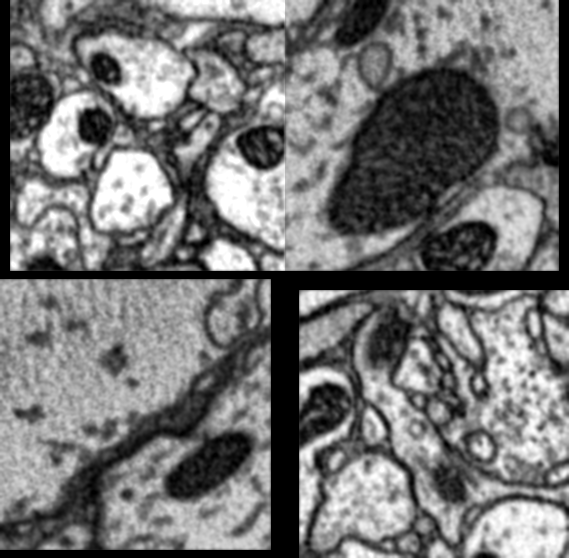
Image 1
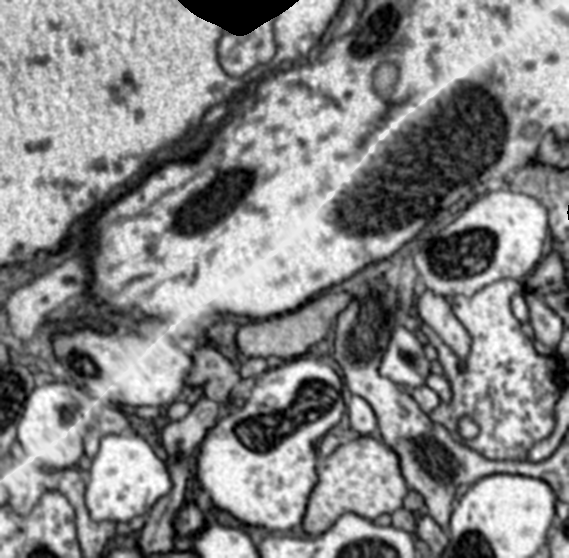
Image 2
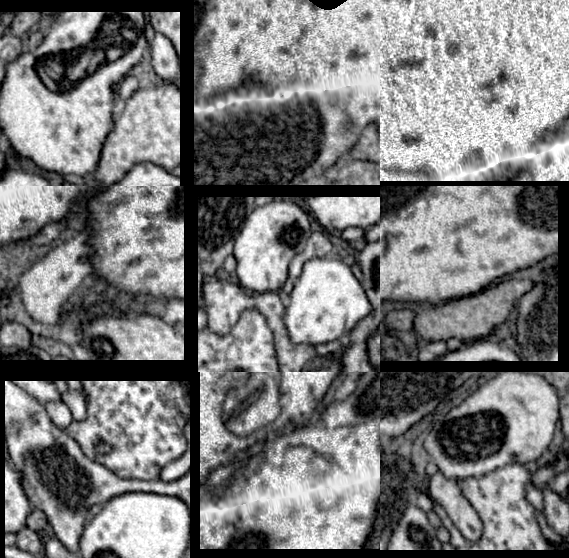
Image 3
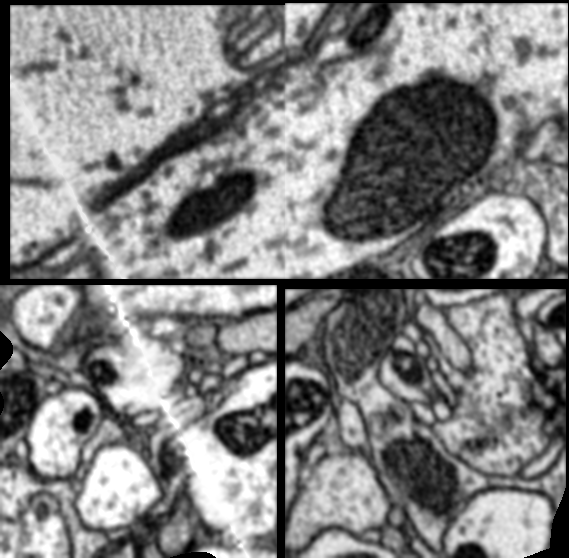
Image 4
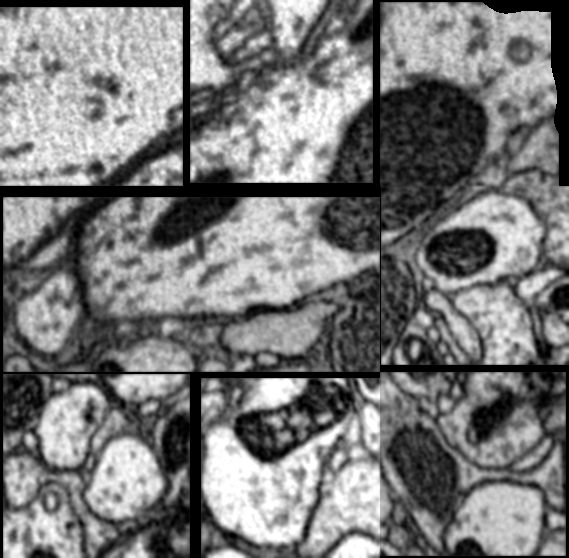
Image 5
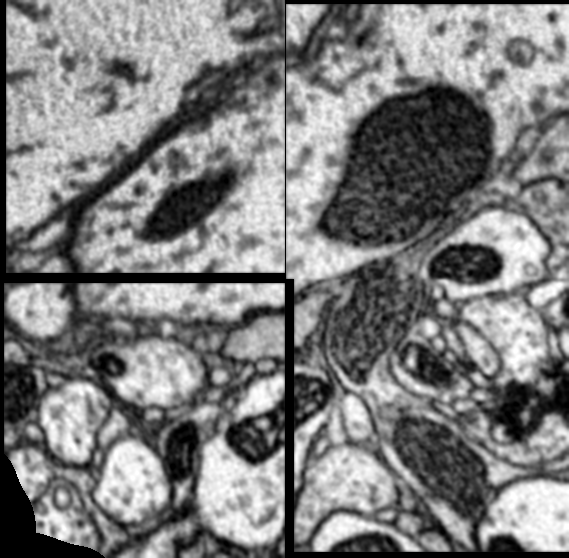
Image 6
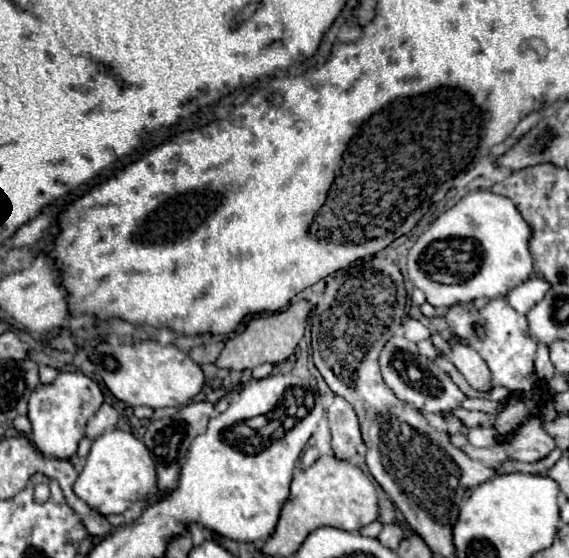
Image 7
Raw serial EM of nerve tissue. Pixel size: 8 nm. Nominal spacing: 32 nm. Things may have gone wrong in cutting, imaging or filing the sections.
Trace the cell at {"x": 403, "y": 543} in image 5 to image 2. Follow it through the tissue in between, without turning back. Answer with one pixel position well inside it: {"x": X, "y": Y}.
{"x": 403, "y": 519}

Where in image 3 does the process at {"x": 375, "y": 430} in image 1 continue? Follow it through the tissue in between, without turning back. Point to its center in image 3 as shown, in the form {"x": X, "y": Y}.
{"x": 165, "y": 58}

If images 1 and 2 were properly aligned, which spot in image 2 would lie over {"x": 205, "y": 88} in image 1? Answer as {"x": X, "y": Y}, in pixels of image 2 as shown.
{"x": 199, "y": 378}

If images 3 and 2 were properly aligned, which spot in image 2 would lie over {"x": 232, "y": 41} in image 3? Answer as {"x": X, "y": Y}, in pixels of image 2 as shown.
{"x": 425, "y": 49}

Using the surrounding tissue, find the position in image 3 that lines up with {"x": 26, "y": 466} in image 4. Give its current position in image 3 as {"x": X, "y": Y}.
{"x": 235, "y": 279}

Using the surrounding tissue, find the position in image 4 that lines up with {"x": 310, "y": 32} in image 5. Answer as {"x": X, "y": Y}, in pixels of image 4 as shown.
{"x": 313, "y": 32}

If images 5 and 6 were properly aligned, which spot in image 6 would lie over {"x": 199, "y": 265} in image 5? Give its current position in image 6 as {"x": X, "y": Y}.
{"x": 201, "y": 257}

